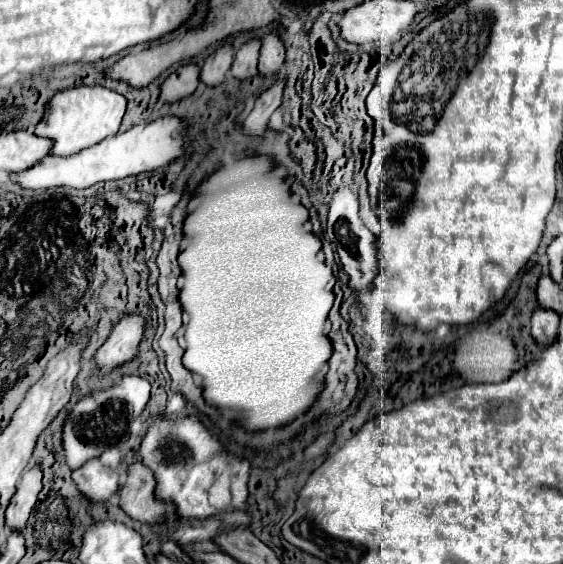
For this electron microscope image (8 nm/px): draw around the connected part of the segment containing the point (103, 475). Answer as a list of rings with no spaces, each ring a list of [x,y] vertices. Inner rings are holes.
[[[92,460],[80,470],[74,470],[72,480],[90,502],[112,502],[122,490],[120,474],[104,466],[100,460]]]

